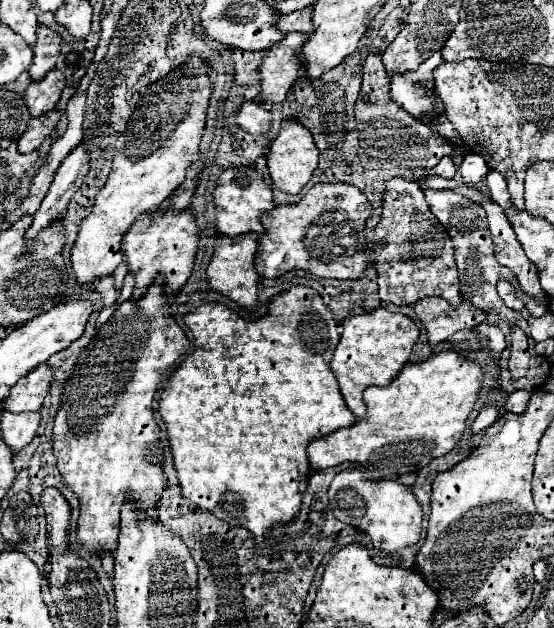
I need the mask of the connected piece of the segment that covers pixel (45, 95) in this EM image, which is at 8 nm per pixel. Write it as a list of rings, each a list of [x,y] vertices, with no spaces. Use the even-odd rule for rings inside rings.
[[[51,69],[45,79],[33,81],[25,91],[25,101],[29,107],[29,113],[33,117],[41,117],[47,111],[53,111],[57,107],[57,101],[61,97],[61,91],[65,87],[65,75],[59,69]]]

